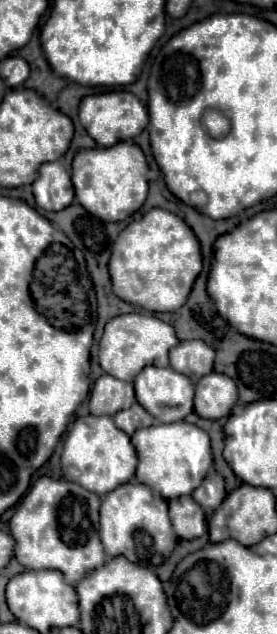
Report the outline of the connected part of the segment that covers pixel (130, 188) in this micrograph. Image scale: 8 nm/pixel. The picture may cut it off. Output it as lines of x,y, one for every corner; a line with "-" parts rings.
122,140
108,148
96,146
90,150
80,150
72,162
72,184
76,200
82,208
86,208
90,214
98,216
104,222
126,220
130,214
140,210
146,200
146,172
148,164
144,152
132,140

